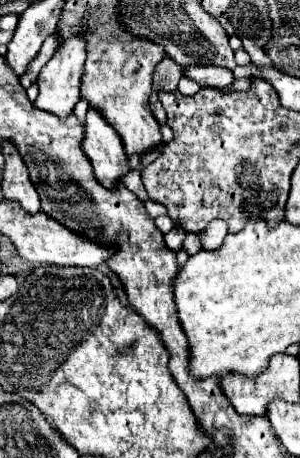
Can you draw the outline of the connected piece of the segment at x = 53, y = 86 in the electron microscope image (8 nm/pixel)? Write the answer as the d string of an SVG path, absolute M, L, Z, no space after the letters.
M76 36L70 38L68 42L64 42L64 46L60 46L56 50L56 54L48 60L48 64L42 68L40 76L38 76L38 98L34 102L34 106L38 110L56 114L58 118L68 118L76 106L76 102L80 100L80 78L84 72L84 60L86 60L86 42Z

